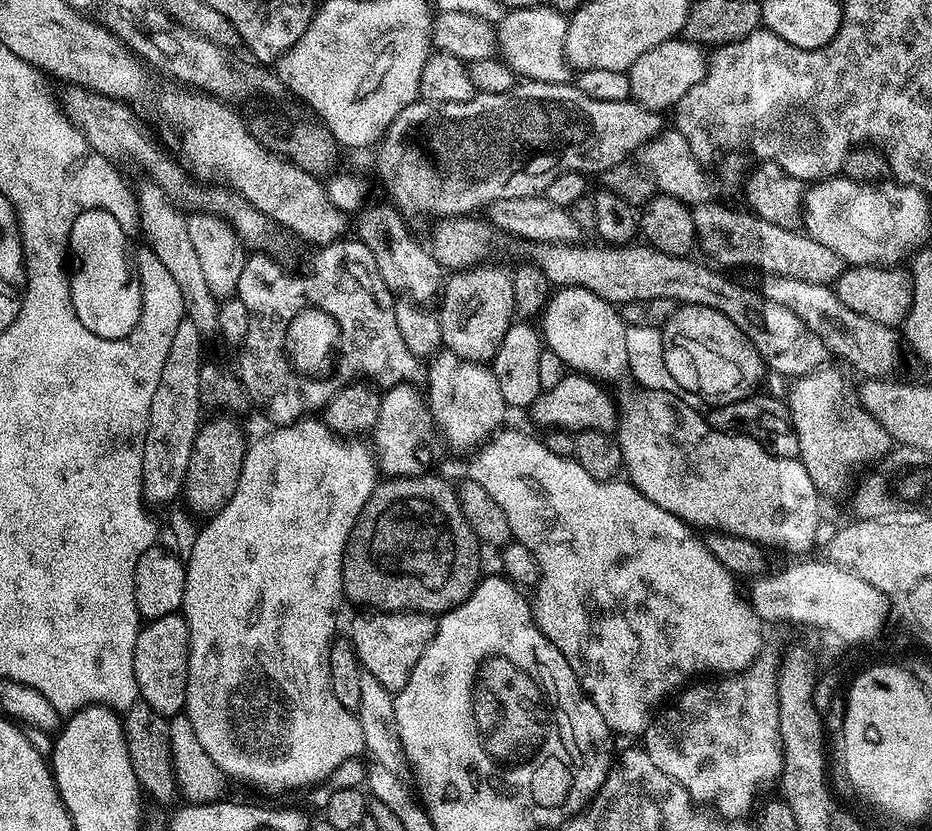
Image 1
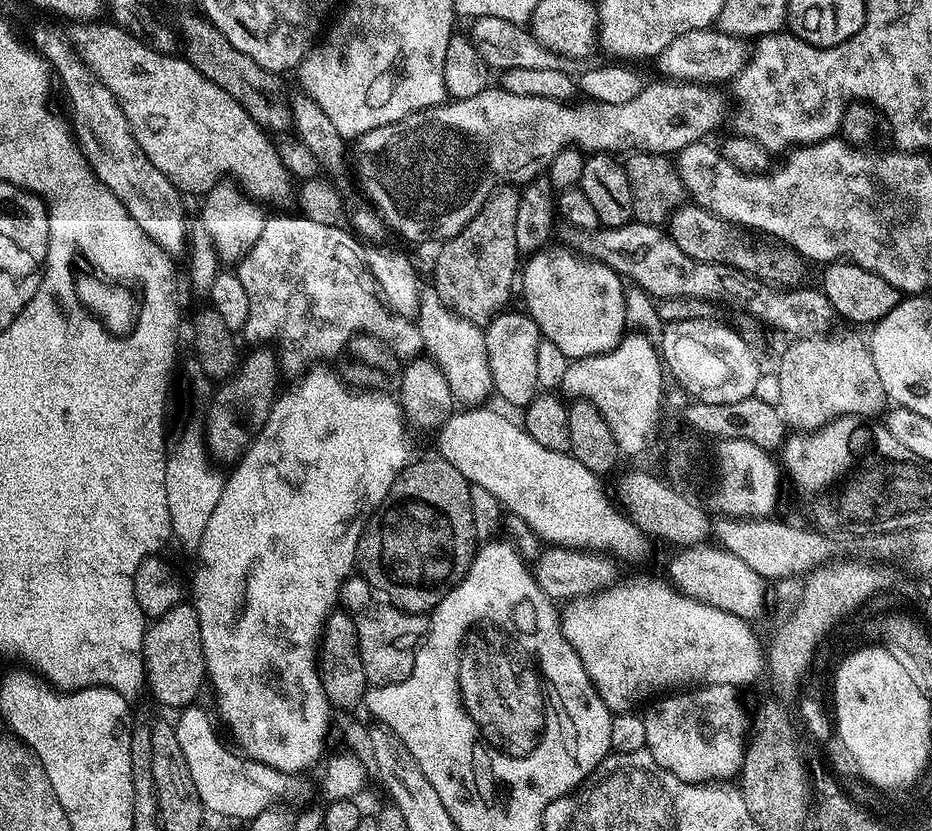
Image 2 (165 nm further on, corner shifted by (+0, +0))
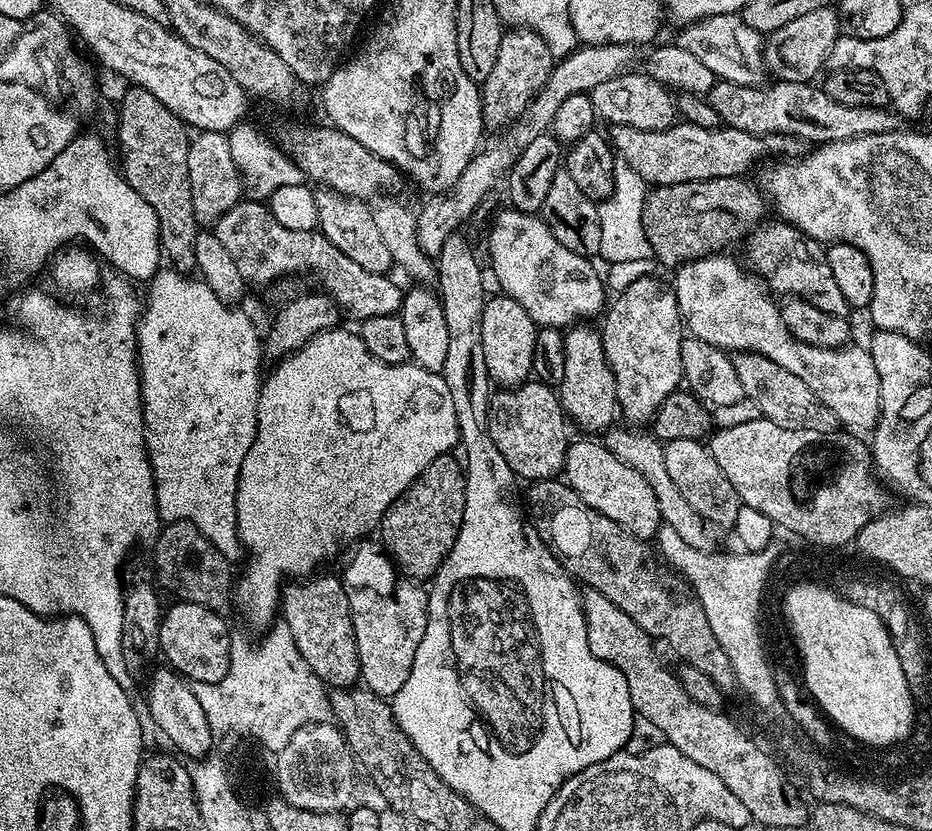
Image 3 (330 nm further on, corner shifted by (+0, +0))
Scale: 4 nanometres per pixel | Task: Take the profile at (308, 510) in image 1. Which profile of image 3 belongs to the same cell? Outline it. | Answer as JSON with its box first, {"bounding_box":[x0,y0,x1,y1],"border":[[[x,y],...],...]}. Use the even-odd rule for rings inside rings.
{"bounding_box":[234,326,460,630],"border":[[[344,326],[319,332],[310,342],[306,342],[306,346],[283,357],[277,364],[280,365],[269,376],[267,373],[263,377],[260,386],[256,437],[250,450],[246,450],[246,458],[242,458],[242,470],[238,474],[236,491],[236,533],[246,553],[246,560],[248,556],[248,565],[235,581],[234,604],[237,609],[240,607],[241,614],[260,630],[267,629],[277,618],[278,609],[282,604],[282,589],[289,578],[311,577],[319,569],[316,568],[319,564],[326,563],[339,550],[343,540],[356,540],[367,532],[375,533],[386,510],[416,481],[420,469],[425,468],[434,458],[449,455],[453,451],[452,447],[454,449],[457,447],[460,434],[460,427],[454,414],[454,398],[450,398],[450,390],[444,388],[441,373],[431,372],[411,362],[407,364],[382,362],[374,358],[370,350],[366,350],[359,334],[355,331],[347,332]]]}

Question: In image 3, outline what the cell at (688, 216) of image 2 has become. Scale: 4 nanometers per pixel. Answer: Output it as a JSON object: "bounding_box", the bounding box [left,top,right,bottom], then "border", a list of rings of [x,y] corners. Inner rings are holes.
{"bounding_box":[758,223,850,317],"border":[[[765,223],[758,232],[760,235],[760,269],[758,270],[766,279],[767,287],[777,297],[793,296],[808,300],[814,306],[818,306],[818,310],[826,310],[826,314],[847,317],[850,309],[841,287],[837,285],[833,271],[830,270],[827,247],[819,240],[809,240],[793,224],[775,223]]]}

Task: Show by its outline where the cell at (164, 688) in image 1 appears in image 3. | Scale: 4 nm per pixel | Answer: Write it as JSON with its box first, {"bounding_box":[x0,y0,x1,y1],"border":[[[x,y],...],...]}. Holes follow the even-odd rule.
{"bounding_box":[160,602,232,682],"border":[[[183,602],[173,603],[173,608],[163,613],[160,621],[160,651],[163,659],[175,671],[179,672],[185,680],[189,682],[218,682],[226,674],[226,670],[230,666],[230,644],[232,633],[230,625],[224,621],[225,617],[219,612],[212,612],[206,606],[198,606],[197,604],[186,604]]]}

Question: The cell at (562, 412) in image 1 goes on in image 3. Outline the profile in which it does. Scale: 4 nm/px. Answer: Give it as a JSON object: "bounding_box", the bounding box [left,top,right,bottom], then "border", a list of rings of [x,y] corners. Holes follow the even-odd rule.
{"bounding_box":[602,274,686,426],"border":[[[653,274],[638,278],[626,290],[615,293],[616,301],[607,305],[603,313],[602,335],[604,338],[604,353],[606,362],[614,374],[616,383],[616,397],[620,403],[619,415],[624,416],[629,425],[644,426],[655,416],[658,406],[670,393],[681,387],[684,371],[682,370],[682,342],[686,339],[682,331],[682,317],[680,307],[676,301],[676,289],[671,283],[659,280],[659,275]]]}

